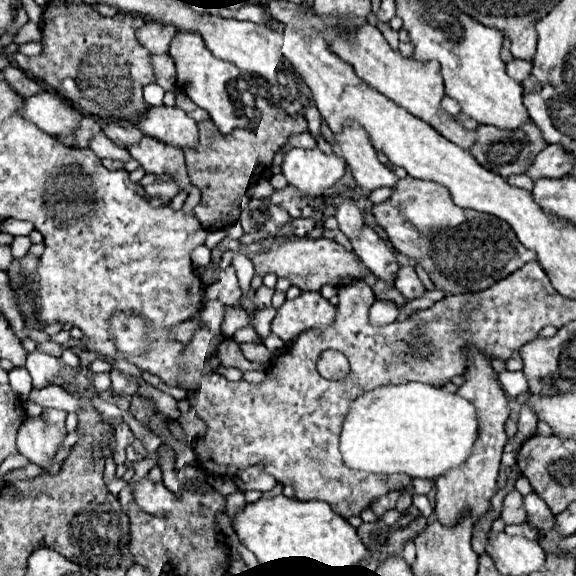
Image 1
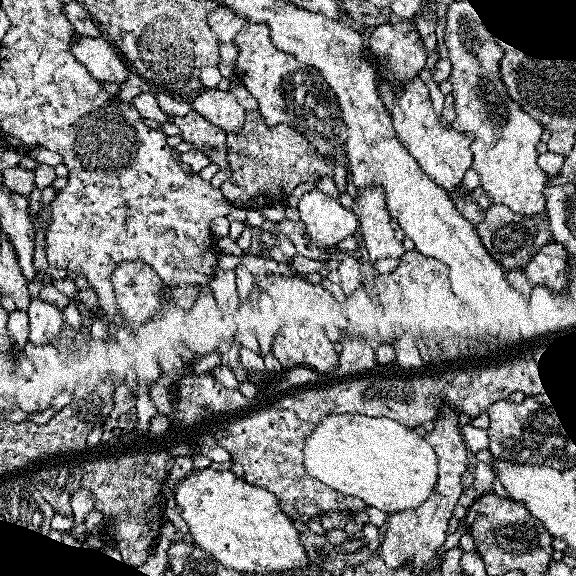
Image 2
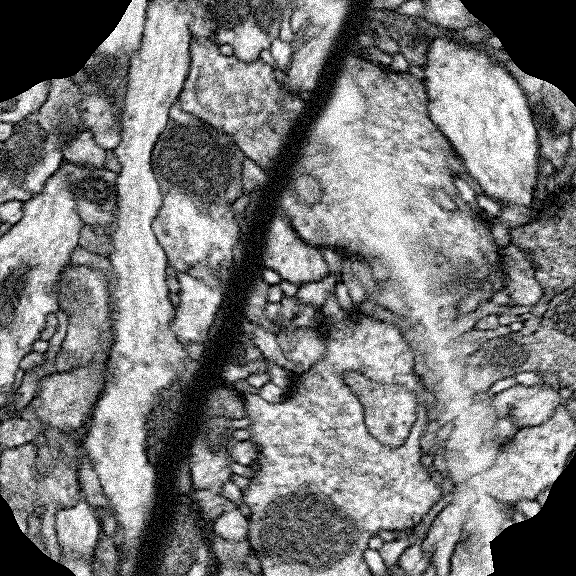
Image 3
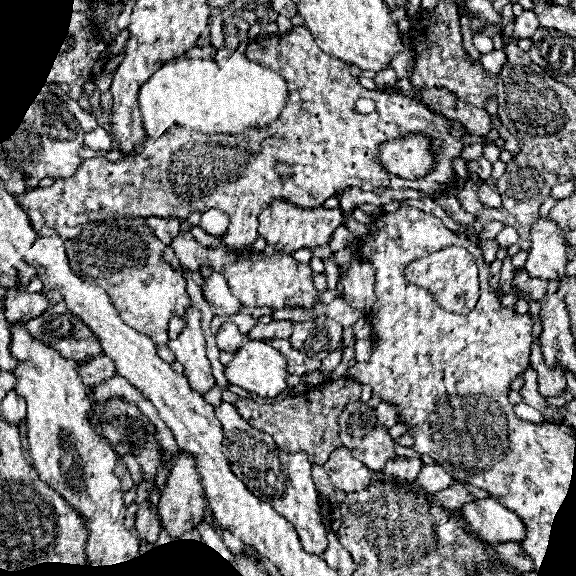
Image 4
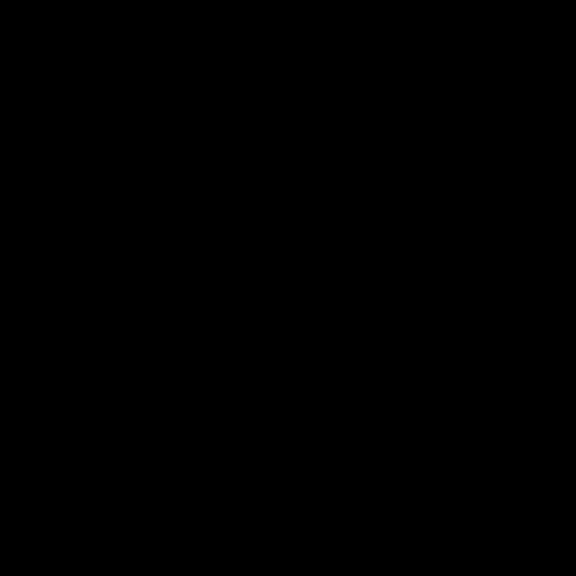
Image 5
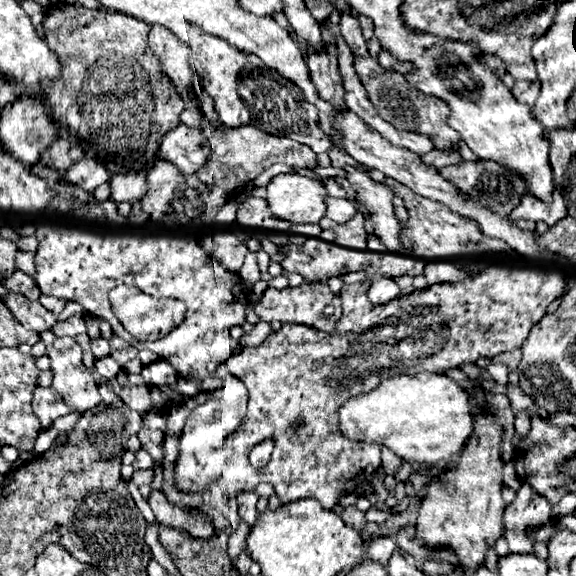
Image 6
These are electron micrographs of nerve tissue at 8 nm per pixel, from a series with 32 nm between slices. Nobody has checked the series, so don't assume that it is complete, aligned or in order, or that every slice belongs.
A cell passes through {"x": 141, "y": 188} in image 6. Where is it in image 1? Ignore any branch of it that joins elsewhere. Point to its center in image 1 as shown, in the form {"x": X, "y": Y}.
{"x": 124, "y": 134}

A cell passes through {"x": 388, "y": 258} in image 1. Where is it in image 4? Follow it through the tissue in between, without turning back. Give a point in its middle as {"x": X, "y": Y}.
{"x": 223, "y": 303}

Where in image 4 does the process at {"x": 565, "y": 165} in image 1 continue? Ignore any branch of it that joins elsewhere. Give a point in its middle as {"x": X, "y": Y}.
{"x": 20, "y": 304}

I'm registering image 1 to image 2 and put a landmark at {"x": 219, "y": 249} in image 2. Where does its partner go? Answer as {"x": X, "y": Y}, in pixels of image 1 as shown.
{"x": 205, "y": 280}

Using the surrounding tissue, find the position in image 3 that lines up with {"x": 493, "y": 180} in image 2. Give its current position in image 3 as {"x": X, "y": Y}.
{"x": 64, "y": 238}

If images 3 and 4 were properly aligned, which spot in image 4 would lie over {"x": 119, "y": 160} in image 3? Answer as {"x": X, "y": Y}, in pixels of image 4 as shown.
{"x": 54, "y": 292}

